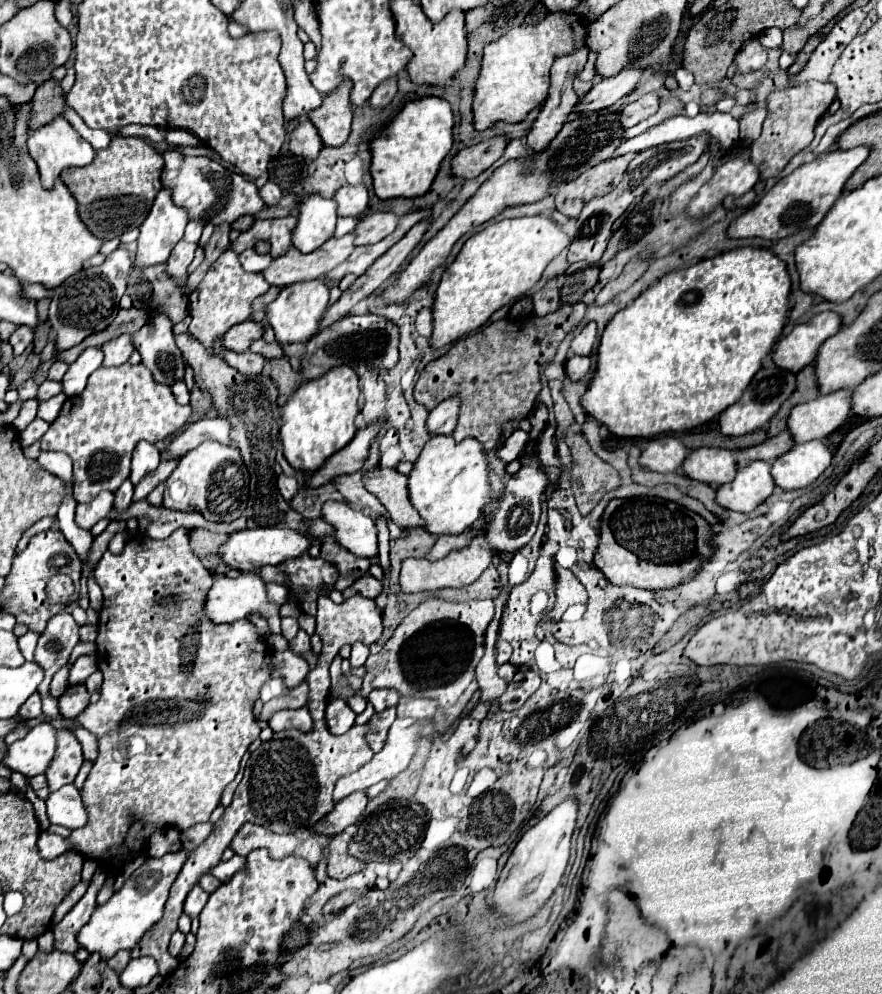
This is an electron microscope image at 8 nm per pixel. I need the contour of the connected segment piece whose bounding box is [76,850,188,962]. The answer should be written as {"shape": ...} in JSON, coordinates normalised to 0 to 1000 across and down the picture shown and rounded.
{"shape":[[[211,857],[186,859],[184,863],[166,863],[163,869],[141,887],[141,891],[120,907],[111,909],[100,930],[88,938],[86,946],[102,960],[111,958],[116,968],[127,964],[134,956],[150,956],[156,946],[184,924],[184,915],[190,903],[190,895],[200,885],[206,867],[211,867]]]}

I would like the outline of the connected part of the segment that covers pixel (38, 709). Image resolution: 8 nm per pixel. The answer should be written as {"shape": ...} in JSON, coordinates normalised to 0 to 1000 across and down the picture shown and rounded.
{"shape":[[[39,696],[27,708],[25,712],[20,714],[20,720],[25,724],[34,724],[34,722],[43,722],[48,718],[48,704],[45,704],[45,698]]]}

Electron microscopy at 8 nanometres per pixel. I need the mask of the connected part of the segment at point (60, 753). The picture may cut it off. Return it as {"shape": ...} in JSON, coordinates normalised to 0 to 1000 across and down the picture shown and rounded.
{"shape":[[[66,734],[66,748],[63,759],[52,773],[52,785],[57,797],[70,793],[73,789],[82,789],[91,771],[93,771],[93,751],[79,734]]]}

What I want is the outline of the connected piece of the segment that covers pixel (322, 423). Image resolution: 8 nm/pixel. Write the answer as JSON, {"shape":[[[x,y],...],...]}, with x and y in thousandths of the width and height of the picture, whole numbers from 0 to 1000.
{"shape":[[[383,368],[363,380],[345,384],[320,408],[317,441],[322,459],[336,473],[361,473],[379,455],[388,453],[404,437],[401,423],[406,416],[408,386],[406,376],[397,368]]]}

